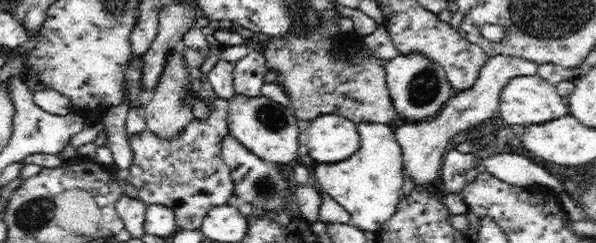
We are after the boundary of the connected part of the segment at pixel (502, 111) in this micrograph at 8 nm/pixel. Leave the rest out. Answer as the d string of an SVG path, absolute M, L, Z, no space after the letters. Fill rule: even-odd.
M535 74L533 76L516 76L501 91L497 115L509 126L514 124L543 124L568 114L567 105L558 93L556 85L547 82Z

